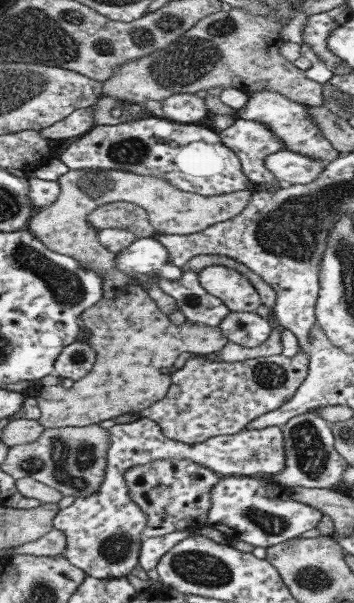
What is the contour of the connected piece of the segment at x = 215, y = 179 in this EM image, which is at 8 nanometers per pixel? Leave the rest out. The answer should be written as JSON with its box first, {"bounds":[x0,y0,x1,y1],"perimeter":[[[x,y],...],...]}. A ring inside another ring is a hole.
{"bounds":[57,115,251,197],"perimeter":[[[153,115],[117,125],[95,125],[91,131],[71,141],[69,148],[66,148],[57,158],[71,171],[117,169],[117,171],[129,171],[133,175],[151,175],[172,183],[181,191],[204,197],[234,193],[251,187],[249,178],[245,176],[241,168],[241,161],[229,147],[221,143],[218,131],[207,126],[177,123]]]}

